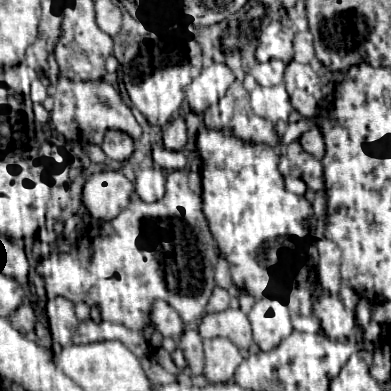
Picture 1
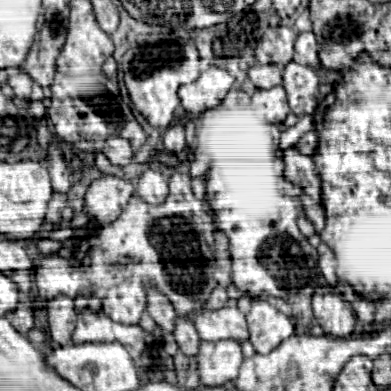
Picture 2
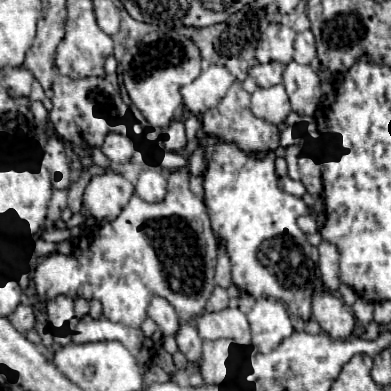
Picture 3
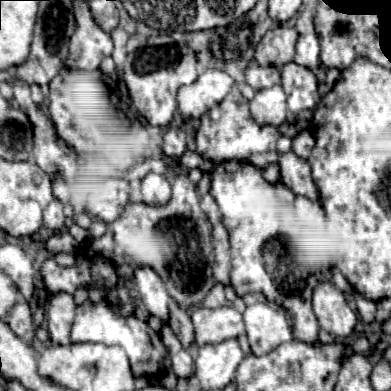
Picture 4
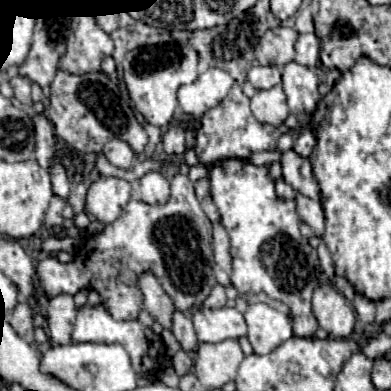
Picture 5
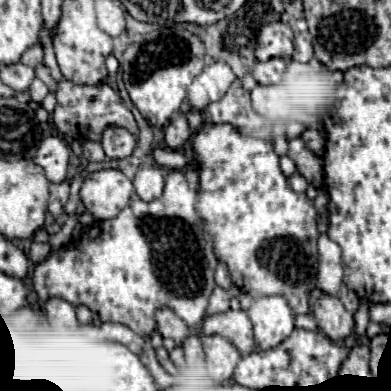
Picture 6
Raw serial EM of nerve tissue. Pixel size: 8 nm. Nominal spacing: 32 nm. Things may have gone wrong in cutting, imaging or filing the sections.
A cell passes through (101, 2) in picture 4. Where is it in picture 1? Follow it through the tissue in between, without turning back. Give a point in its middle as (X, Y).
(109, 18)

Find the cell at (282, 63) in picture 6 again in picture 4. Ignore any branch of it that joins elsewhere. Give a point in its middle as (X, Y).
(260, 77)

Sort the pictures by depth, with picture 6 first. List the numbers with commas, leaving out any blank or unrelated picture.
6, 1, 3, 2, 5, 4

